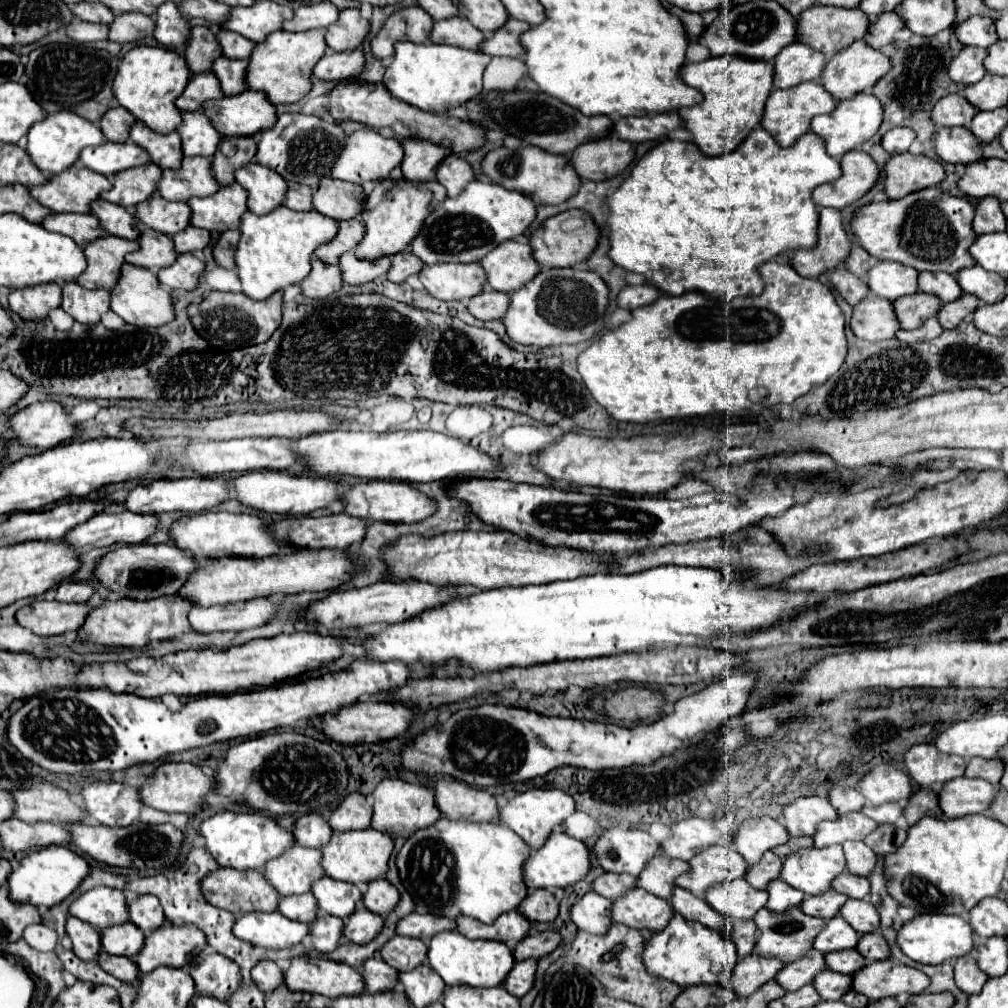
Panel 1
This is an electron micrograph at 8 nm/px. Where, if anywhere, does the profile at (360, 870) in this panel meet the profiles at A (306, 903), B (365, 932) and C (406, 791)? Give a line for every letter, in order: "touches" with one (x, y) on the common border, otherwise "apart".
A: apart
B: apart
C: touches (382, 831)

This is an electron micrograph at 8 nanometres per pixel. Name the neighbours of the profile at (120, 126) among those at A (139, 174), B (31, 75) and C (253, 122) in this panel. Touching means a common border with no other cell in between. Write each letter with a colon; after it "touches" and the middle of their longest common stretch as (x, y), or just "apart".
A: apart
B: touches (106, 112)
C: apart

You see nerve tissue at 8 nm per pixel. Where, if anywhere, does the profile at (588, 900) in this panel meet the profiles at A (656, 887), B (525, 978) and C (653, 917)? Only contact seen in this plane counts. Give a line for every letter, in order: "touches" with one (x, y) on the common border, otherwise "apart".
A: apart
B: apart
C: touches (611, 912)

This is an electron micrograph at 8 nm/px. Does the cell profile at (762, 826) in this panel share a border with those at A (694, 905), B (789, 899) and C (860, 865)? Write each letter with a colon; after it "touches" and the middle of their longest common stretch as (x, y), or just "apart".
A: apart
B: apart
C: apart

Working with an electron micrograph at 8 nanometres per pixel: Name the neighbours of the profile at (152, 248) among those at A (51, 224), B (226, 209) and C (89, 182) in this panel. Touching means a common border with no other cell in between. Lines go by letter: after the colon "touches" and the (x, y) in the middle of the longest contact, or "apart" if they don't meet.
A: apart
B: apart
C: apart

